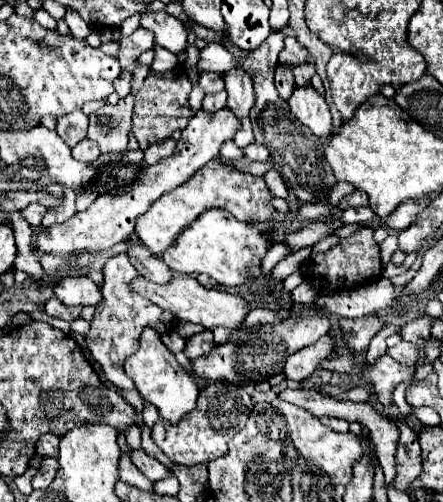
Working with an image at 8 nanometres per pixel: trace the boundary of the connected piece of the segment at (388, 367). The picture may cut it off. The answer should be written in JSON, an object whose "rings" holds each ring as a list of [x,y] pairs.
{"rings":[[[389,355],[379,357],[377,363],[373,367],[367,365],[367,371],[365,371],[365,379],[371,379],[379,393],[379,403],[383,403],[387,407],[393,405],[393,391],[397,389],[397,385],[401,385],[401,383],[415,385],[417,383],[413,379],[413,375],[415,375],[413,367],[397,363]]]}

